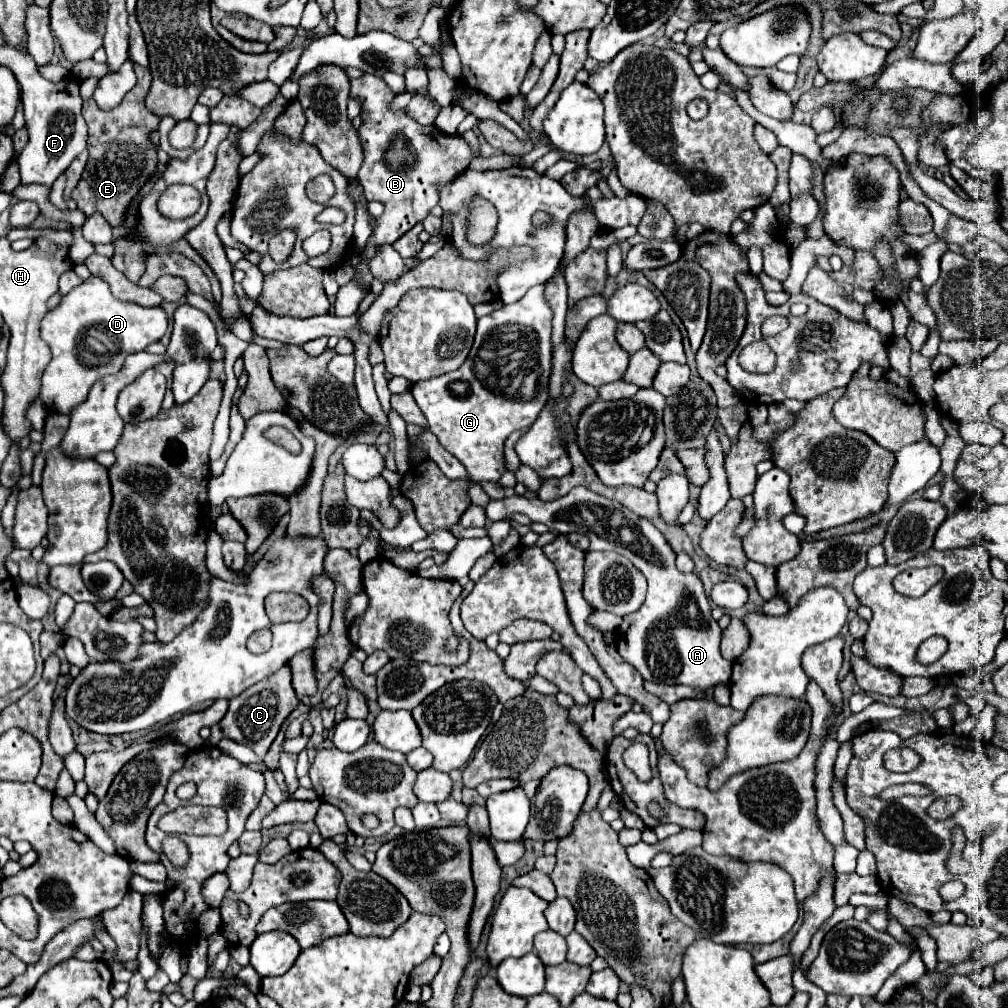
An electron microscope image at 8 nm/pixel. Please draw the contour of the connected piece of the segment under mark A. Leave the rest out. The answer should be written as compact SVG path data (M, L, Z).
M582 486L572 488L572 492L568 492L564 498L558 498L554 502L542 502L540 498L526 498L526 496L510 496L510 498L502 498L502 500L490 500L486 506L486 514L488 514L490 522L504 520L512 512L528 514L528 518L532 522L542 522L552 532L558 532L558 534L570 534L570 532L586 534L590 540L590 546L586 552L590 552L590 550L614 550L618 554L624 554L646 576L646 580L648 580L646 602L642 604L642 608L638 612L624 616L622 624L618 626L618 636L614 634L618 654L628 664L632 664L644 680L658 682L658 684L684 684L684 686L692 686L700 692L708 692L720 680L730 680L732 662L724 660L720 654L722 630L720 630L718 622L710 616L710 604L706 600L702 580L696 574L682 574L674 566L676 554L654 524L650 524L646 518L632 514L630 510L626 510L616 500L594 494L592 490L582 488Z

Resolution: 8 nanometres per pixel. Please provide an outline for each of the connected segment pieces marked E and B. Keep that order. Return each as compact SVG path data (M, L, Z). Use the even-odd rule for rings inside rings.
M134 64L134 72L138 76L138 84L124 96L122 104L102 112L96 108L94 100L84 102L84 120L88 124L88 164L82 172L80 182L72 190L72 200L78 210L84 214L100 212L112 226L120 224L124 218L124 210L130 200L138 194L144 182L156 168L156 148L148 140L148 132L158 128L160 116L152 114L144 106L144 98L150 90L150 70Z
M364 74L364 76L360 76L360 78L352 78L352 80L350 80L350 86L352 86L352 88L350 88L350 98L352 98L352 100L358 100L358 102L360 102L360 106L362 106L362 108L360 108L360 118L362 118L362 126L360 126L360 132L358 132L358 136L360 136L360 146L364 148L364 164L360 166L360 172L358 172L358 180L360 180L360 184L362 184L362 188L364 188L364 196L366 196L366 200L378 200L378 202L382 202L382 204L384 204L384 208L386 208L386 210L384 210L384 214L382 214L380 218L376 218L376 226L374 226L374 232L372 232L372 236L370 236L370 240L366 242L366 248L364 248L364 250L360 252L360 262L358 262L358 266L354 268L354 282L358 282L358 286L360 286L362 290L364 290L364 294L370 294L370 284L372 284L372 272L370 272L370 260L372 260L372 256L376 256L376 252L380 252L380 248L382 248L384 244L394 244L394 242L396 242L396 240L398 240L398 238L400 238L402 234L406 234L406 232L408 232L408 230L410 230L410 228L412 228L414 224L418 224L418 222L422 222L422 220L424 220L424 218L428 216L428 212L430 212L430 210L432 210L432 208L434 208L434 206L438 204L438 190L436 190L436 184L438 184L438 182L448 182L448 180L452 180L452 178L454 178L456 174L460 174L460 172L464 172L464 170L468 168L468 164L470 164L470 162L472 162L472 160L474 160L474 158L478 156L478 154L476 154L476 152L474 152L474 150L470 148L470 144L468 144L468 142L464 140L464 136L460 136L460 134L456 134L456 136L448 136L448 134L442 134L442 132L440 132L440 130L438 130L436 126L422 126L422 124L418 124L416 120L412 120L412 116L408 116L408 112L406 112L406 110L392 110L392 108L390 108L390 104L392 104L392 100L394 100L394 92L392 92L392 90L388 88L388 84L384 82L384 78L380 78L380 76L376 76L376 74ZM396 138L402 138L402 140L404 140L404 146L398 146L398 148L396 148L396 146L392 146L392 142L394 142Z

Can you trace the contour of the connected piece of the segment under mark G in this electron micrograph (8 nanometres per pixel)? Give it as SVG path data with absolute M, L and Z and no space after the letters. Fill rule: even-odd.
M538 284L518 302L504 304L492 314L482 316L466 362L454 372L414 382L410 388L430 430L438 436L440 444L466 466L472 480L500 480L508 470L504 440L512 432L532 426L548 402L554 312L548 308L544 288L544 284ZM454 384L468 384L468 388L456 392Z

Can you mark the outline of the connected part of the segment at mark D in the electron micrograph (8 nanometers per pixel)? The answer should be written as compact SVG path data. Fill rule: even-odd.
M90 276L70 294L62 296L60 304L48 310L42 320L42 340L52 350L52 360L44 368L40 382L42 402L50 412L70 414L76 404L86 400L96 380L116 374L122 368L124 360L114 360L116 354L142 352L148 344L158 342L166 330L168 316L160 306L146 308L136 302L116 300L102 278Z

